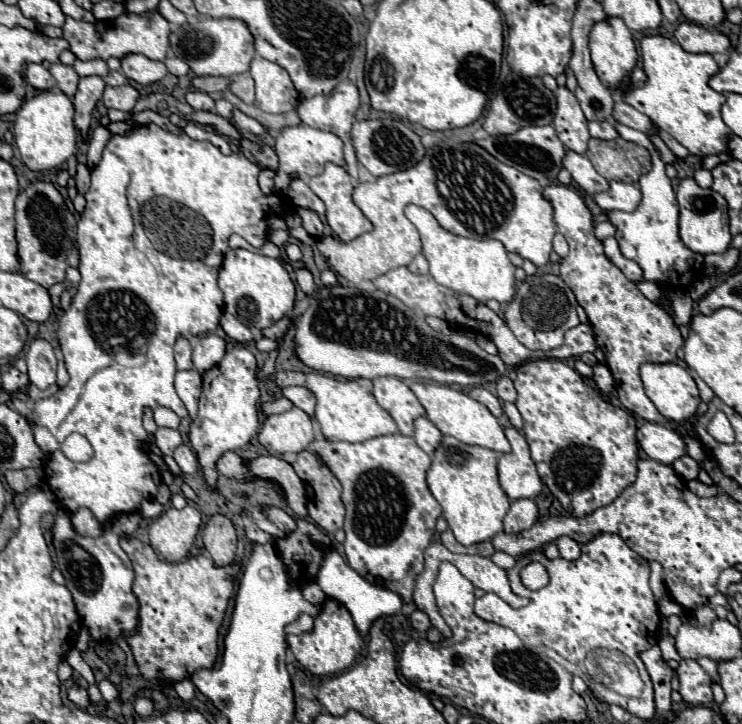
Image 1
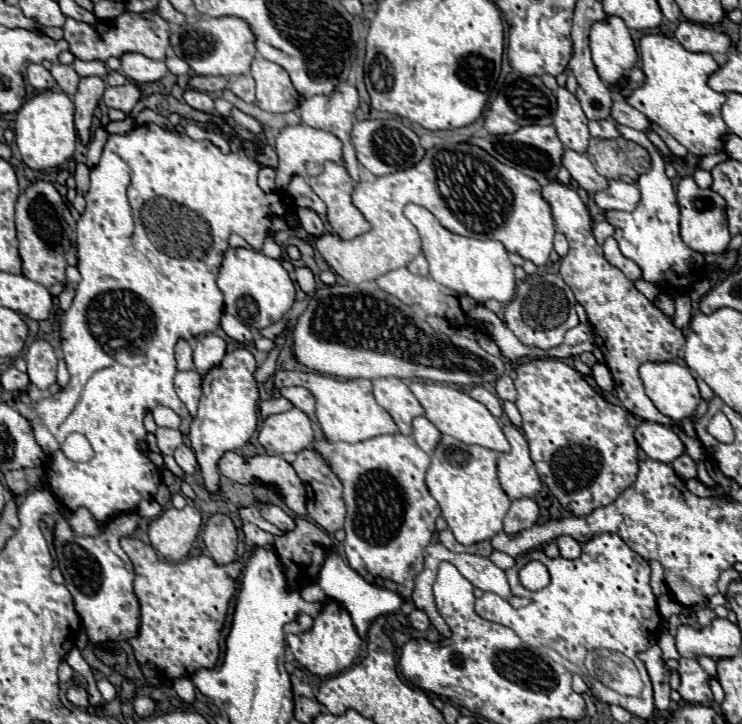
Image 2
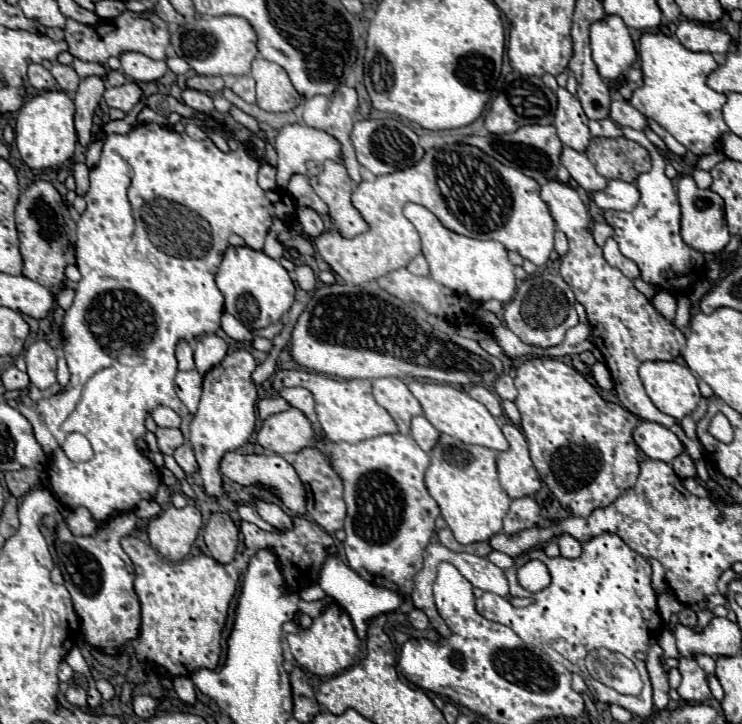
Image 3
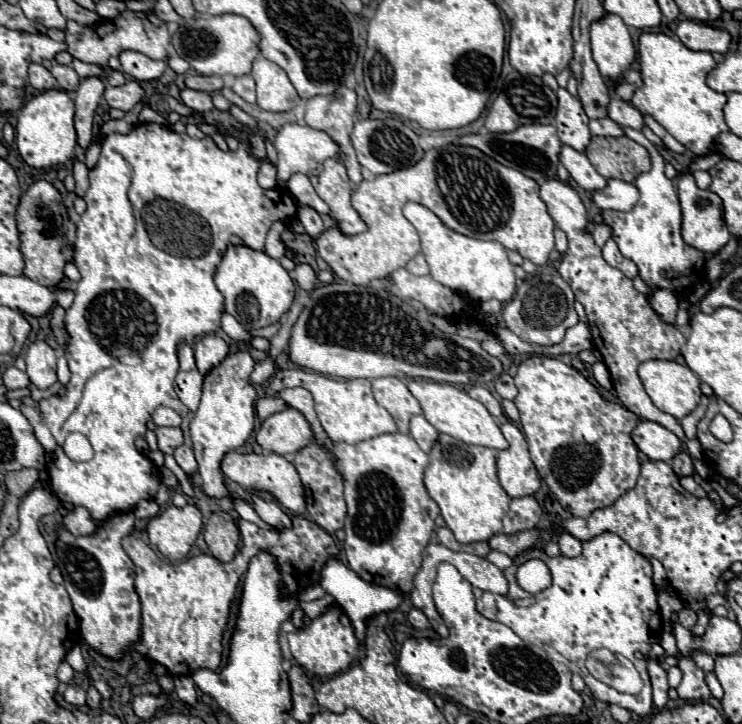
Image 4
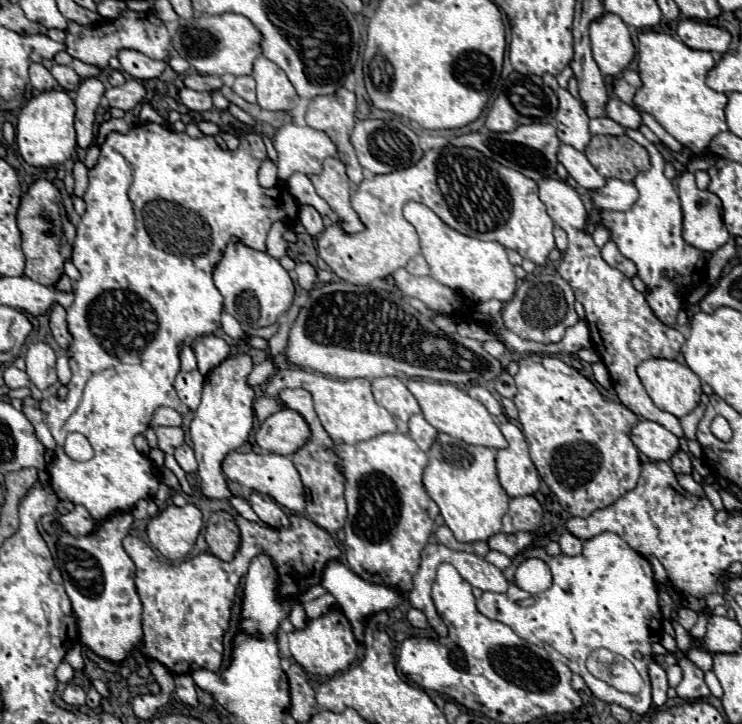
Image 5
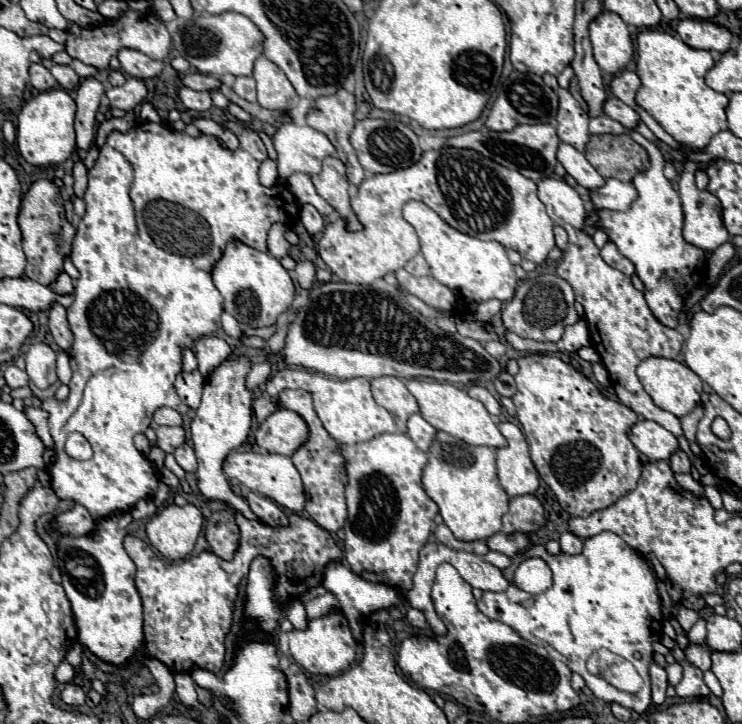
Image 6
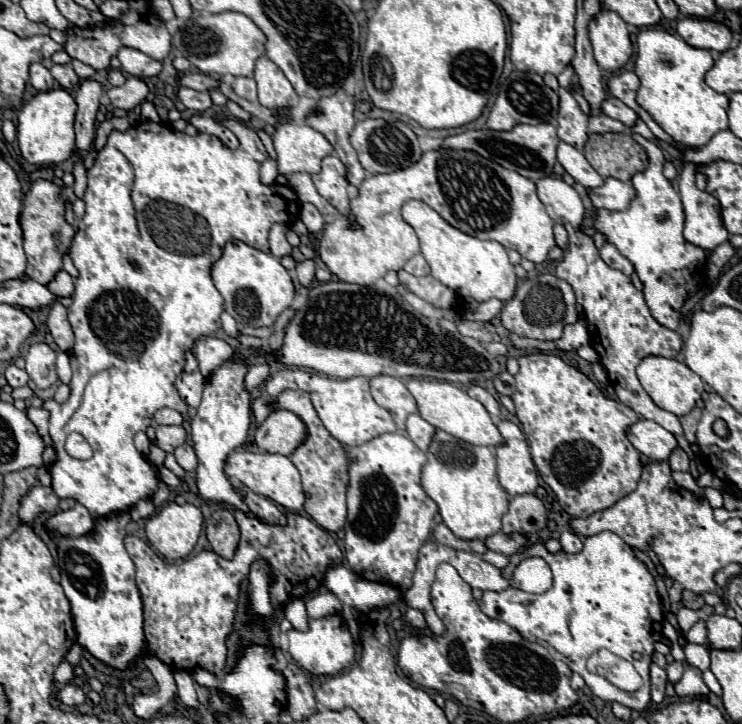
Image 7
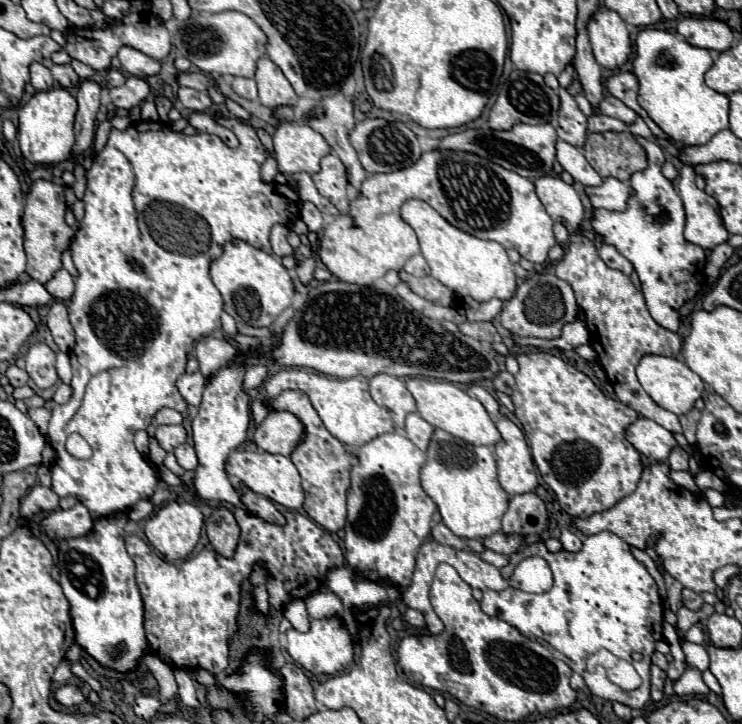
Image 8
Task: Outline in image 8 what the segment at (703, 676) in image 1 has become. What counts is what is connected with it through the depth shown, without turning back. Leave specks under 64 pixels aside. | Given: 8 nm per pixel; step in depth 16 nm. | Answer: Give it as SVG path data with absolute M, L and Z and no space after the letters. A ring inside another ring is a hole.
M685 668L683 674L674 680L674 692L678 696L707 694L709 688L702 679L702 672L695 668Z

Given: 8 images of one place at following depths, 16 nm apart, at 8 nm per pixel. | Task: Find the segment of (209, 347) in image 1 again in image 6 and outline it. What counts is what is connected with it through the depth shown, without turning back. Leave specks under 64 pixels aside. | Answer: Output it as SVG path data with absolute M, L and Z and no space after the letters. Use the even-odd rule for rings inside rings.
M204 336L196 340L194 344L194 354L198 360L198 370L202 376L208 376L208 372L214 372L228 356L232 356L232 348L216 336Z

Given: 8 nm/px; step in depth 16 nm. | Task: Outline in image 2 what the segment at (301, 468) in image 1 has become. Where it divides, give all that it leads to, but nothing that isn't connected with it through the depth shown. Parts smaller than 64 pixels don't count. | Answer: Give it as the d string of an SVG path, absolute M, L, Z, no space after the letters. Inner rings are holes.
M306 448L302 452L296 454L296 460L292 462L296 474L300 476L300 480L312 490L312 500L308 502L308 516L322 526L326 532L336 532L344 526L344 516L346 516L346 506L342 500L342 484L340 478L332 472L330 464L324 460L324 456L320 456L320 452Z

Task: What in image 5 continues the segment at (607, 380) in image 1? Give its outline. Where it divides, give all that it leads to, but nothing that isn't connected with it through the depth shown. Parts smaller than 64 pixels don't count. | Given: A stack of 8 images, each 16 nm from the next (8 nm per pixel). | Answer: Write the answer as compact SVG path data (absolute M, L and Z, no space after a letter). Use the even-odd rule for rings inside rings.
M596 362L592 364L592 370L594 370L594 378L598 380L598 384L602 384L604 388L610 388L610 376L608 376L608 370L602 362Z

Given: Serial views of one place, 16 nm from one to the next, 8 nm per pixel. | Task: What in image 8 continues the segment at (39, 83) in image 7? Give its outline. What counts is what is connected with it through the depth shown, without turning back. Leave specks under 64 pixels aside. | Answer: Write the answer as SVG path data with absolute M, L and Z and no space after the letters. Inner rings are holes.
M34 62L30 66L30 82L32 82L32 86L36 90L50 90L50 88L54 88L52 72L44 64L40 64L40 62Z

